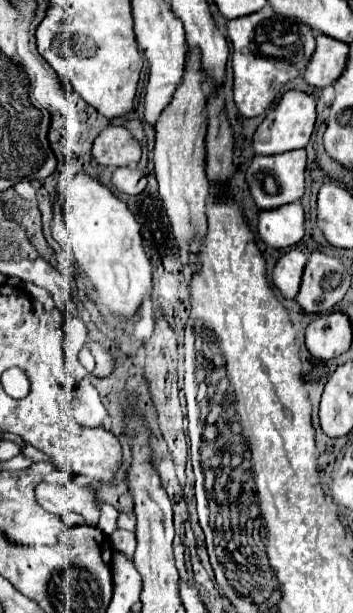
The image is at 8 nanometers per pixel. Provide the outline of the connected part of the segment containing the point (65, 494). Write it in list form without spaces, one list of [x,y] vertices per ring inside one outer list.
[[[43,481],[41,485],[37,485],[37,501],[45,511],[53,515],[65,515],[67,511],[73,511],[79,513],[87,525],[97,525],[99,521],[95,491],[77,483],[69,487],[69,485],[49,485]]]

